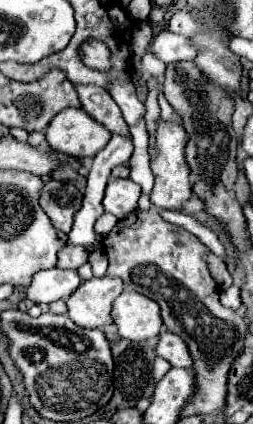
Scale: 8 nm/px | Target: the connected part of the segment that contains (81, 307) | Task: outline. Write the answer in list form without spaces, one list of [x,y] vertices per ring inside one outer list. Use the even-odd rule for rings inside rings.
[[[92,277],[68,297],[68,317],[82,327],[104,327],[112,323],[110,309],[122,293],[124,283],[112,277]]]

